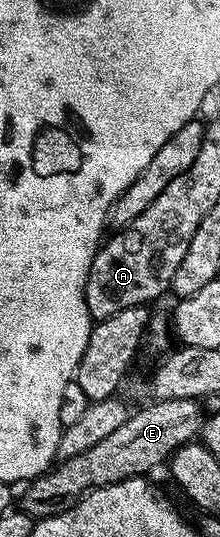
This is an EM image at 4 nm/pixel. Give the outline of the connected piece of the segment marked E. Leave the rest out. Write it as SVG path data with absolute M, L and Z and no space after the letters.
M185 397L184 399L164 399L163 401L151 400L150 405L143 409L134 409L130 418L120 426L113 435L105 437L101 443L96 443L88 451L61 460L58 464L46 470L41 477L34 478L20 493L20 508L22 512L35 519L55 517L68 511L78 501L84 498L93 489L108 487L112 483L120 483L124 479L133 477L146 477L150 475L157 465L165 466L177 449L182 445L191 444L199 436L204 420L204 405L201 400Z

